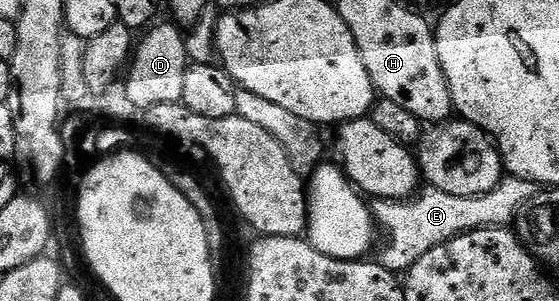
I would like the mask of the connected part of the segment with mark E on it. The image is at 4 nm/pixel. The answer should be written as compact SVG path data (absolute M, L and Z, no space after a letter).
M504 176L502 182L487 194L473 198L456 197L432 187L424 188L409 199L377 199L373 203L373 218L380 232L387 231L387 244L377 255L385 269L406 273L429 249L444 244L457 235L477 228L508 226L515 220L520 208L541 190L540 184L515 176Z

